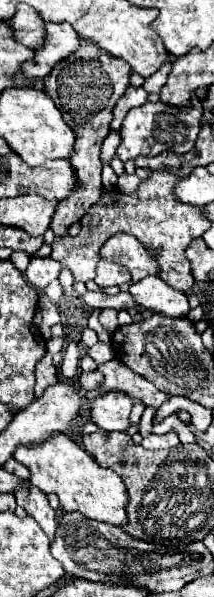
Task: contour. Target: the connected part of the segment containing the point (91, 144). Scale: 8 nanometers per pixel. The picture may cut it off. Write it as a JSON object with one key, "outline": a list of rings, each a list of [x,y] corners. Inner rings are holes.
{"outline":[[[79,50],[71,56],[67,56],[61,64],[57,64],[51,74],[45,78],[45,92],[55,100],[57,108],[63,112],[65,122],[75,130],[75,154],[69,158],[71,166],[77,172],[79,178],[79,188],[61,200],[57,204],[57,210],[51,220],[51,230],[55,232],[57,238],[67,236],[69,226],[79,222],[81,216],[99,200],[101,192],[101,144],[105,136],[109,134],[109,124],[113,118],[113,106],[123,96],[127,84],[129,84],[129,74],[131,66],[125,64],[97,64],[91,60],[103,60],[107,52],[101,52],[99,56],[95,54],[81,54]]]}

